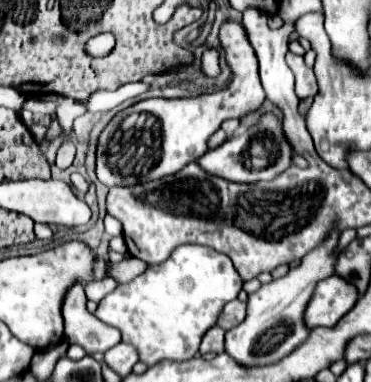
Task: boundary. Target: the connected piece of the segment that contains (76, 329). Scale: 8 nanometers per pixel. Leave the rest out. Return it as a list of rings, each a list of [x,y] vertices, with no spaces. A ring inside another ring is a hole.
[[[75,283],[67,289],[63,297],[63,317],[67,319],[65,339],[69,343],[81,345],[89,355],[105,353],[113,345],[121,343],[121,331],[101,323],[85,309],[85,285]]]

